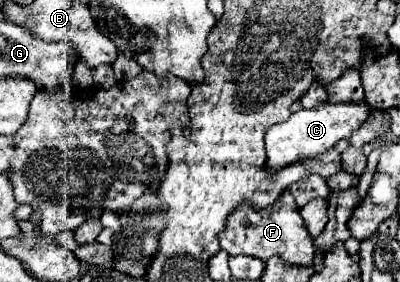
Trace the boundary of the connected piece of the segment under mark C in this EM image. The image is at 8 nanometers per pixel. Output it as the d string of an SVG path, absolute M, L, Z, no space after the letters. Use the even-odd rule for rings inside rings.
M323 103L315 109L301 109L289 117L285 123L273 125L265 133L265 145L267 145L267 173L277 173L291 163L295 163L301 155L319 155L329 151L337 141L349 139L355 129L361 127L361 123L369 117L367 105L359 103Z

